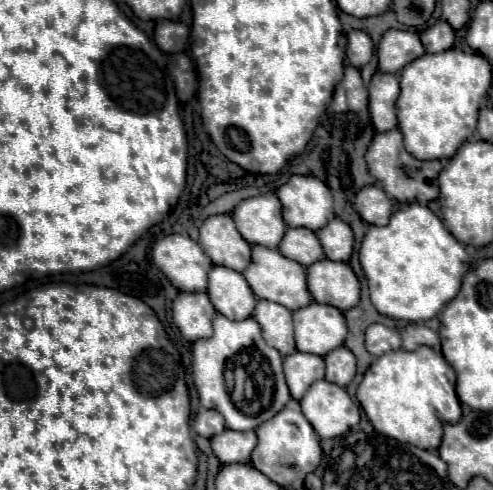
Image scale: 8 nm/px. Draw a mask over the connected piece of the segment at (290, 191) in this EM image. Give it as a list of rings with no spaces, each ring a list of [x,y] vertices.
[[[292,176],[278,188],[282,216],[292,228],[310,228],[318,232],[332,218],[332,194],[328,186],[314,176]]]

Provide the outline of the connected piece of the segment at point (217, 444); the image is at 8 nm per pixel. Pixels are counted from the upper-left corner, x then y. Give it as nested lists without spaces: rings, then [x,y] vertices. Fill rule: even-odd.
[[[224,430],[222,434],[214,436],[210,444],[212,452],[222,464],[246,464],[250,462],[250,454],[256,446],[256,434],[252,430],[248,432]]]

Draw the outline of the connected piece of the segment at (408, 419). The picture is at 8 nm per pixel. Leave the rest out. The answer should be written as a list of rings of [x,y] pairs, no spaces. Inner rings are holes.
[[[420,346],[414,352],[394,350],[376,358],[366,370],[356,398],[376,432],[404,444],[436,450],[442,442],[444,424],[456,424],[462,416],[454,386],[456,374],[444,356],[428,346]]]

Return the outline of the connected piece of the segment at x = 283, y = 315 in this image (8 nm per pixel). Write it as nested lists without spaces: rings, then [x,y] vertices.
[[[258,300],[256,310],[254,310],[254,320],[258,320],[266,344],[270,344],[272,348],[278,348],[282,356],[296,352],[292,314],[288,308],[276,302]]]

